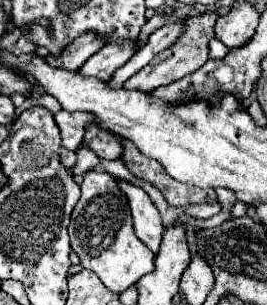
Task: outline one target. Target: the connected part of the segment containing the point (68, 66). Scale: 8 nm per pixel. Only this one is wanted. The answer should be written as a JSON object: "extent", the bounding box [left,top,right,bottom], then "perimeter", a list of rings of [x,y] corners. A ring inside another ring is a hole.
{"extent":[44,32,104,72],"perimeter":[[[88,32],[88,34],[82,34],[80,38],[76,38],[68,50],[64,50],[62,56],[52,56],[48,54],[44,60],[54,66],[54,68],[60,68],[60,70],[68,70],[68,72],[76,72],[92,54],[96,54],[102,46],[104,46],[104,38],[98,38],[96,34]]]}

